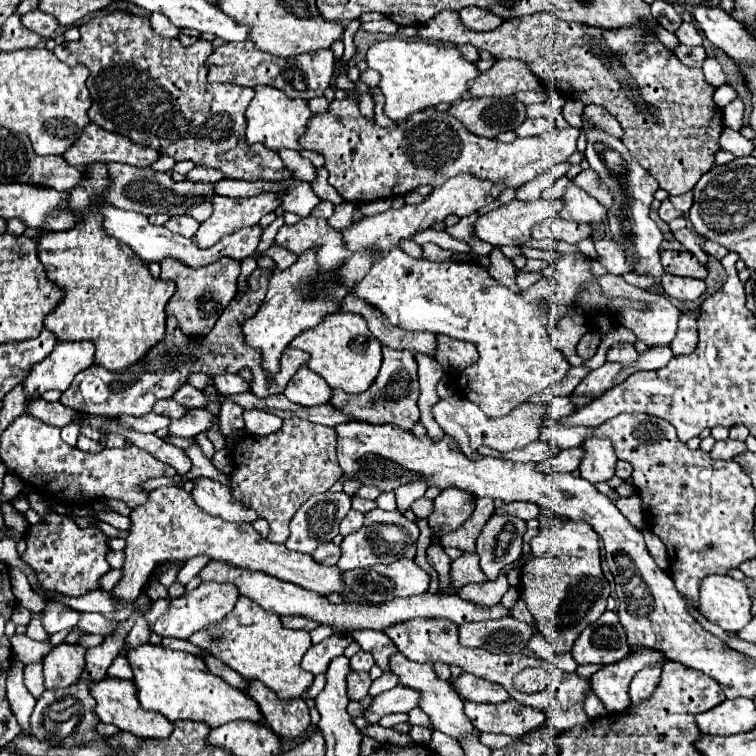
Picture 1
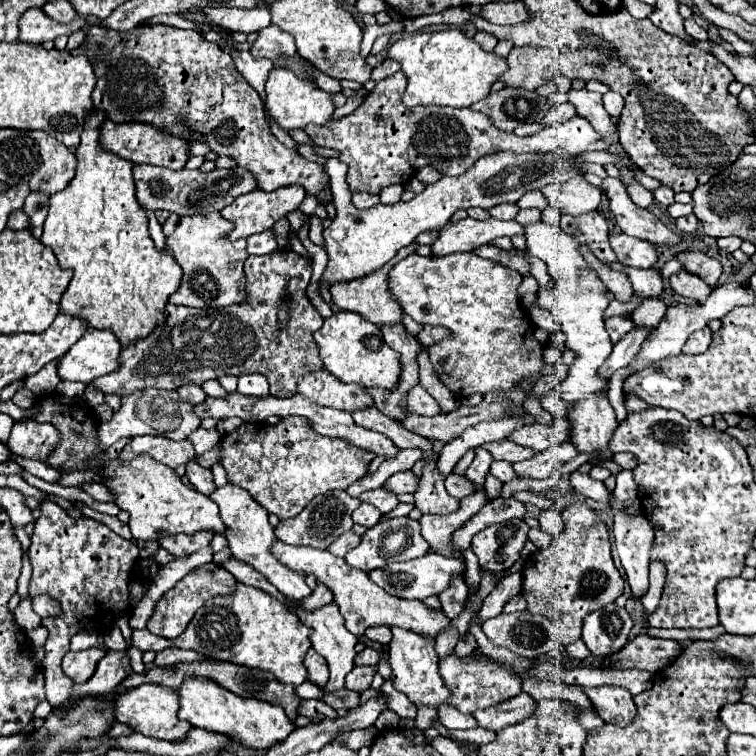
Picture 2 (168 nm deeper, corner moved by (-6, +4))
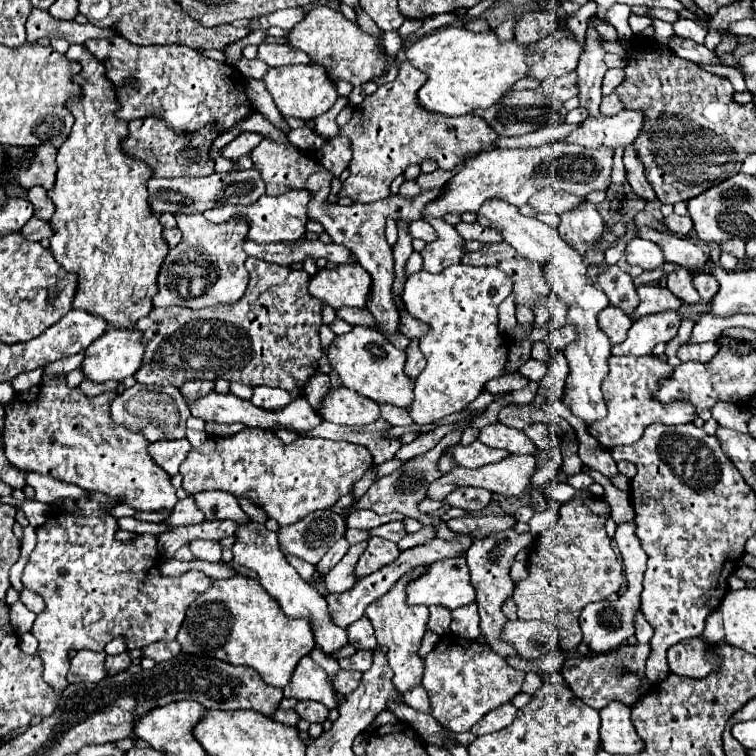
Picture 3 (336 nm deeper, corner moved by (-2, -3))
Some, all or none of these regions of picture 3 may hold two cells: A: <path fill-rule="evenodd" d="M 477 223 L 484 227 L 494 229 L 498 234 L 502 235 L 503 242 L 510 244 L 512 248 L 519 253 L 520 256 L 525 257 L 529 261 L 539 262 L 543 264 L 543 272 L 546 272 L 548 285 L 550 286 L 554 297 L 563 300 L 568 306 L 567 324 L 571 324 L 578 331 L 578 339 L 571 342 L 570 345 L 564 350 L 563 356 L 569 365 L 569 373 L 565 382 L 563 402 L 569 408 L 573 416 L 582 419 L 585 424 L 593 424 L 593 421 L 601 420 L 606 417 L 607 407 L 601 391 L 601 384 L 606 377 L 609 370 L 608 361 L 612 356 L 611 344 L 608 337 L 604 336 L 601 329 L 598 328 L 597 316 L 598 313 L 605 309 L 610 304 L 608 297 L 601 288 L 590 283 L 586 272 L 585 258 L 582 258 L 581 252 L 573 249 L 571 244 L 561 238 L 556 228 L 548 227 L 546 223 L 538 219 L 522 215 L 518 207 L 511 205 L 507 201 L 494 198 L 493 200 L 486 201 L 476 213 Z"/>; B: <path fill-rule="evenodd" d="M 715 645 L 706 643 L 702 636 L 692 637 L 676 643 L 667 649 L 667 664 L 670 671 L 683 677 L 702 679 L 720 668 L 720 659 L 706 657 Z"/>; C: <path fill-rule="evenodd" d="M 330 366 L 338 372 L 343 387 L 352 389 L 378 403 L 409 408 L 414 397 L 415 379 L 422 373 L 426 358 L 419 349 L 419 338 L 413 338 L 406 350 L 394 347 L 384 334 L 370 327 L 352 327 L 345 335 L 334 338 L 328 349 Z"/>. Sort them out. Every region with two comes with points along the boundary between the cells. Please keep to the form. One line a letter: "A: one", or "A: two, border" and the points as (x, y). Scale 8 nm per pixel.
A: one
B: one
C: two, border (405, 350), (404, 369), (414, 379)

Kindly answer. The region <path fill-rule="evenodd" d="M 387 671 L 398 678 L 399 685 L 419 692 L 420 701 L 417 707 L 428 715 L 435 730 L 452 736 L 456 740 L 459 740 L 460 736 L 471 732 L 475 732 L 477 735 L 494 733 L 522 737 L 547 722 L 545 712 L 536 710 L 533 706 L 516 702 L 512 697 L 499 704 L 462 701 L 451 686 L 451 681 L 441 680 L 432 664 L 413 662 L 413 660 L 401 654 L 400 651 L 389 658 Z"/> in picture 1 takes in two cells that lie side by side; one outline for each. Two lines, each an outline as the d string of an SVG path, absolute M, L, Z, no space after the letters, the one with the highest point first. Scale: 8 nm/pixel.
M399 651L389 658L387 671L398 678L399 685L412 688L412 690L420 693L420 701L417 707L428 715L435 730L452 736L456 740L459 740L460 736L466 733L475 732L477 735L481 734L476 730L476 727L471 726L464 711L464 701L456 694L455 689L451 686L451 681L441 680L432 664L413 662Z
M512 697L499 704L464 701L464 711L471 726L480 733L522 737L547 722L545 712L516 702Z

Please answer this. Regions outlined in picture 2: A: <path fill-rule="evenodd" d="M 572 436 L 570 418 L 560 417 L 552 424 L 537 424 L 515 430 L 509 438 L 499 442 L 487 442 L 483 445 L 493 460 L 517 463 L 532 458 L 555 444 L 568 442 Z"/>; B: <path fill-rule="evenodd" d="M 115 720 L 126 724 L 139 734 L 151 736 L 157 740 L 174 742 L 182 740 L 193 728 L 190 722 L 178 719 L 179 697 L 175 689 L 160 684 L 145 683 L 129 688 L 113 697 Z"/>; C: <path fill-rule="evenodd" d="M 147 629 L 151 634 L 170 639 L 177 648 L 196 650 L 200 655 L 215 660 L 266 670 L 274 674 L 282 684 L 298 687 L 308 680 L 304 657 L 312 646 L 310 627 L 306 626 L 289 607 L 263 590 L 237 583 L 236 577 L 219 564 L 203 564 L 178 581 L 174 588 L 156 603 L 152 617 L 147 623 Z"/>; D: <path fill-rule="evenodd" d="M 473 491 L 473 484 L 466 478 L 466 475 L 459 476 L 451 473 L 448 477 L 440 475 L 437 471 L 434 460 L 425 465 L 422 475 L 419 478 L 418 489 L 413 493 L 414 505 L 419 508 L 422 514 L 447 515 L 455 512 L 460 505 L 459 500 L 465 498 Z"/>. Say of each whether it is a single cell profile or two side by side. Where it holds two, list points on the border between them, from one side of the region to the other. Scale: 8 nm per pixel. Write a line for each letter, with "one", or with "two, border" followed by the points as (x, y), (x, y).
A: two, border (506, 439), (527, 445), (537, 451)
B: one
C: two, border (237, 583), (236, 588), (229, 594), (208, 599), (193, 614), (183, 631), (170, 639)
D: two, border (445, 477), (445, 489), (458, 500)

